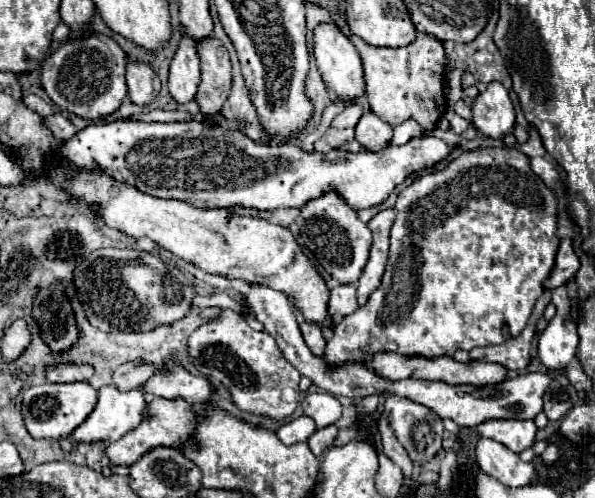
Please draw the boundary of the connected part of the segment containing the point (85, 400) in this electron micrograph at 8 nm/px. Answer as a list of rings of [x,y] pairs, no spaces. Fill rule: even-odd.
[[[44,383],[38,387],[30,387],[24,393],[22,401],[22,415],[24,415],[24,425],[28,433],[34,439],[60,439],[68,437],[86,417],[94,411],[94,405],[98,403],[98,391],[86,383]]]

